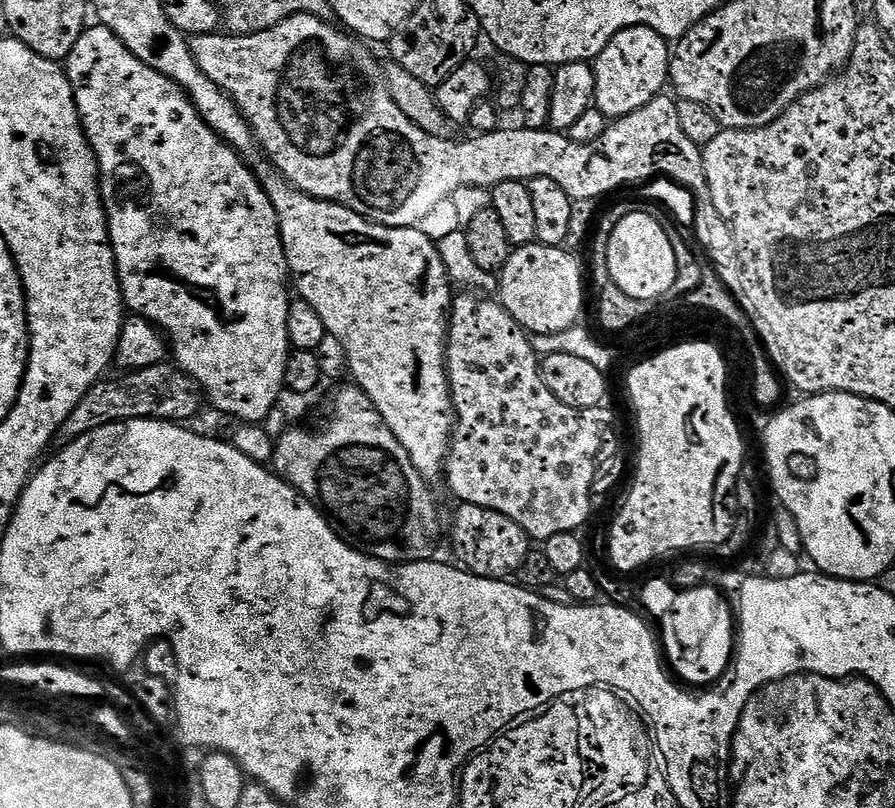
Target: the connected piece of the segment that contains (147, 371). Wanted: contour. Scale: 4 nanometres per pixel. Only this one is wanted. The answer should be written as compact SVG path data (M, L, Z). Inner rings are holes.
M161 362L145 368L133 368L119 373L113 380L101 378L96 381L86 394L74 406L66 418L62 429L65 441L71 442L76 437L103 424L117 424L123 420L166 420L169 422L188 422L202 404L202 393L196 381L177 368L175 363Z

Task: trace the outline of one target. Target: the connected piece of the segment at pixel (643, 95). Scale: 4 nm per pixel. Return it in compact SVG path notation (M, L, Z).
M641 24L623 28L614 34L614 38L594 61L594 107L604 117L617 118L646 106L655 96L661 95L669 83L669 59L669 45L661 40L654 29Z

